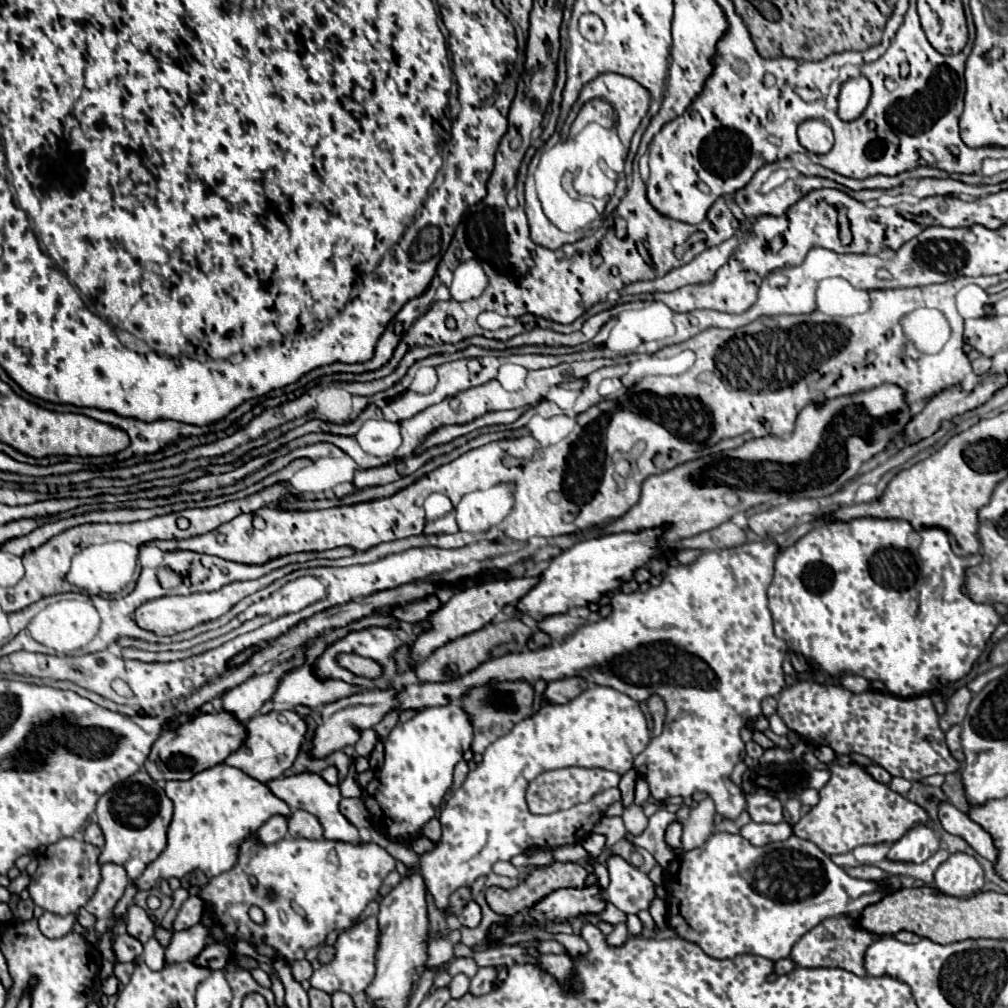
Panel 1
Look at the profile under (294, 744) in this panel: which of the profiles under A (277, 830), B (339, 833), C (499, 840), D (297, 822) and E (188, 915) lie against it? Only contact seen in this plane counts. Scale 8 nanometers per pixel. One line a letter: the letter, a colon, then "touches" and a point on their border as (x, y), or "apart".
A: apart
B: touches (275, 779)
C: apart
D: apart
E: apart

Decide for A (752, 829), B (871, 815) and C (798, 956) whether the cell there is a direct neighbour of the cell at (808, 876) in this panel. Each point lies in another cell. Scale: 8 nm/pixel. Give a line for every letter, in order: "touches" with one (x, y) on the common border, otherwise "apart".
A: touches (761, 845)
B: touches (813, 843)
C: touches (815, 926)

